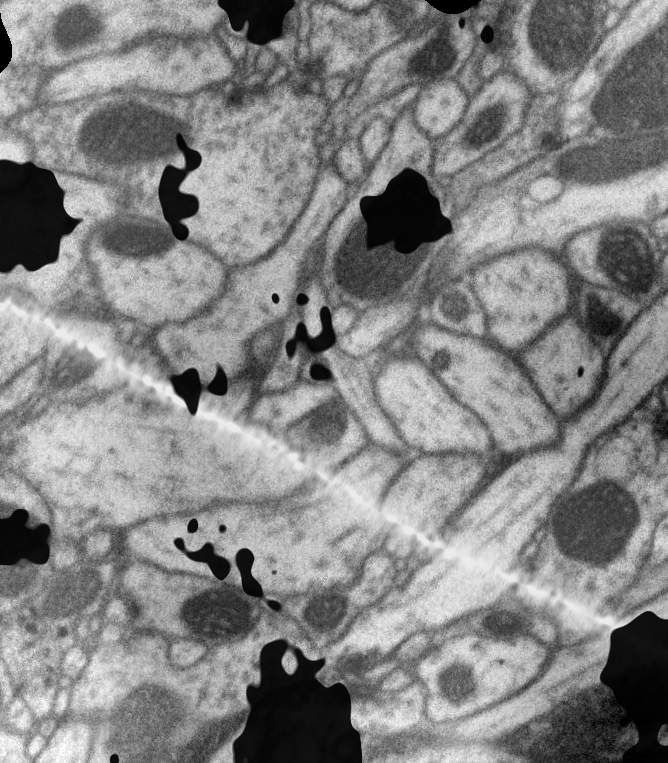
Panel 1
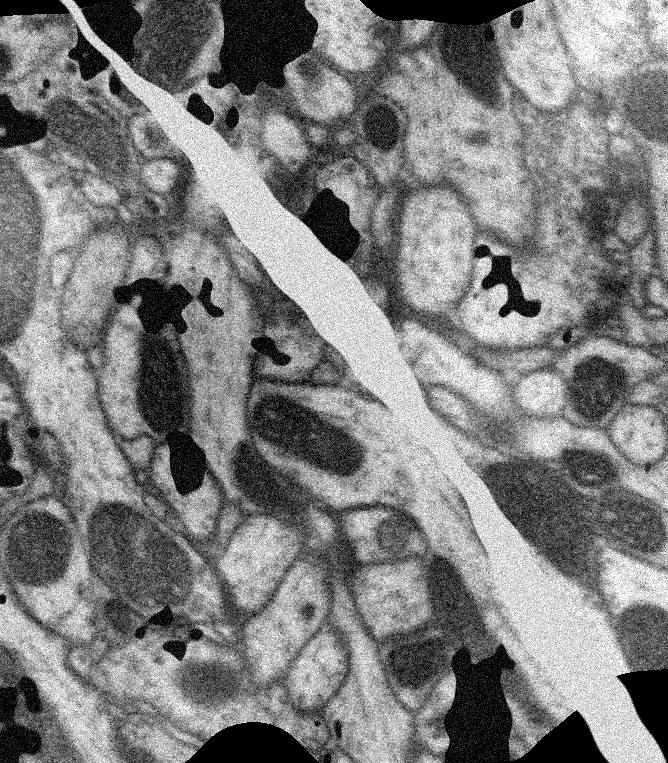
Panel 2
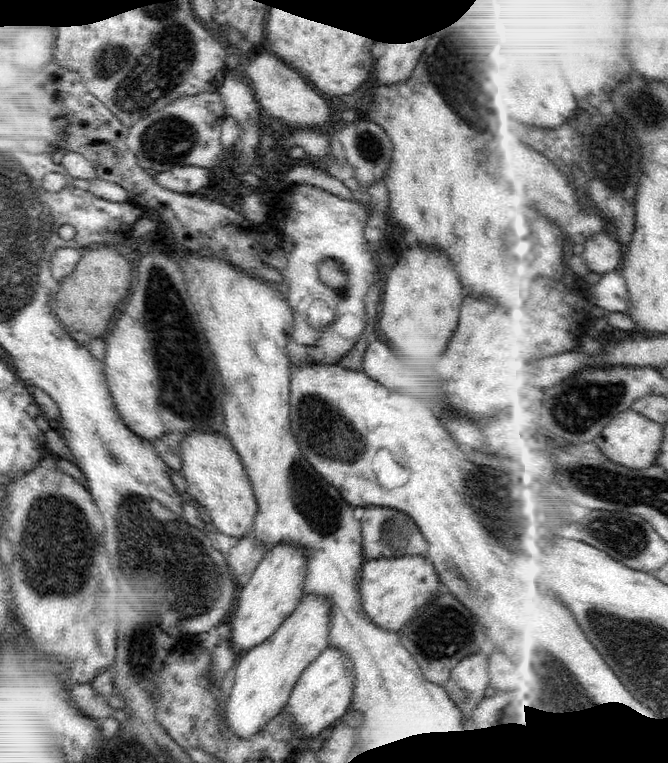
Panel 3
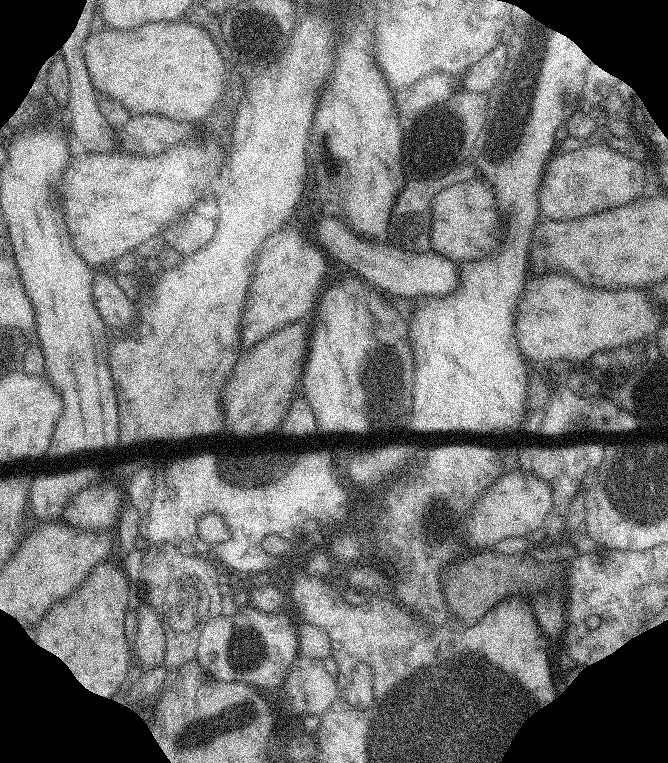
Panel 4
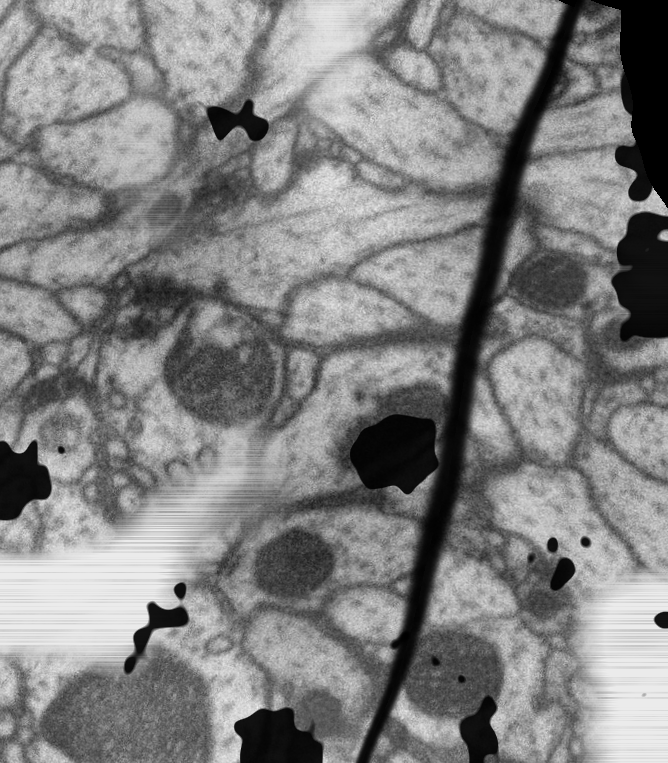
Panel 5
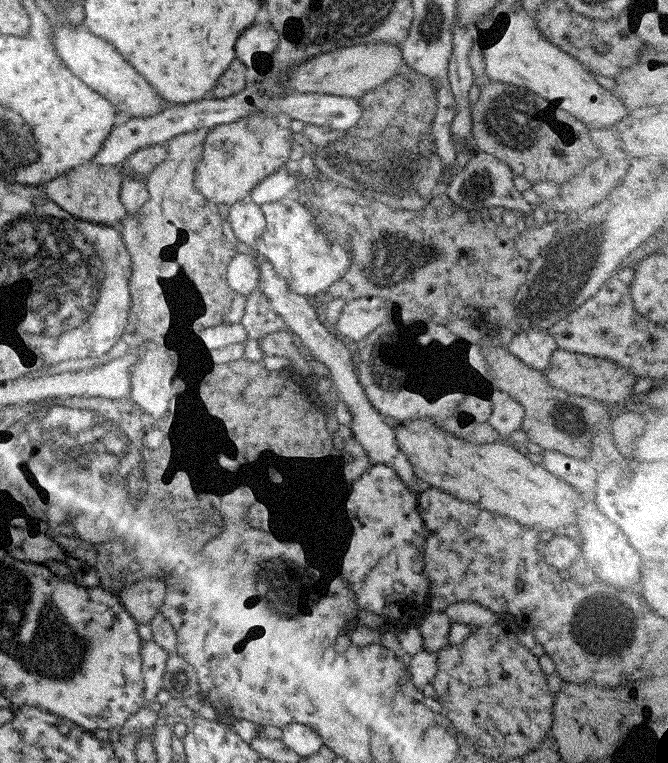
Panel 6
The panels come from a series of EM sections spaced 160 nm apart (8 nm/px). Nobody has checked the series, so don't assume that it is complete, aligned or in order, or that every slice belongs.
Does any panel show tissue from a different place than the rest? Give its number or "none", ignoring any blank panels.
6

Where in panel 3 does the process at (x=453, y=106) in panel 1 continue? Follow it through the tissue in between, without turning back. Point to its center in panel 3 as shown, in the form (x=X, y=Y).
(x=633, y=441)

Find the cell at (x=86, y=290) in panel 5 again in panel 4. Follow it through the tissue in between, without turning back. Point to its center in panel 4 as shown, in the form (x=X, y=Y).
(x=102, y=507)

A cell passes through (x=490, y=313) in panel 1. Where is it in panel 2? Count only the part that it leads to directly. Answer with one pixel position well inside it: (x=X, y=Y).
(x=392, y=598)

